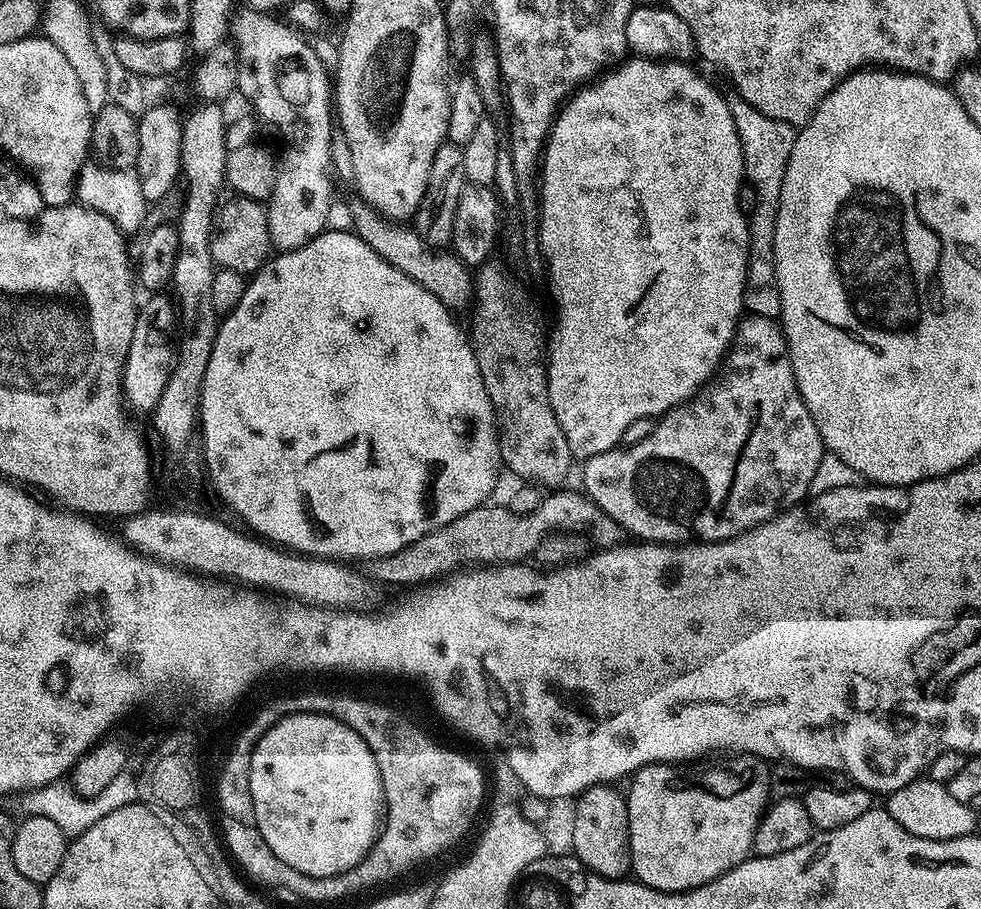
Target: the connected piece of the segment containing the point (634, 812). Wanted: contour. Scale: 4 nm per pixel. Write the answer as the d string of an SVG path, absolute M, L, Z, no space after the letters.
M745 752L725 755L716 758L713 764L708 762L677 762L675 764L648 764L637 772L631 773L632 785L626 791L628 801L628 833L630 834L630 854L632 855L631 875L641 884L650 886L654 890L663 892L689 892L722 874L726 874L734 866L738 866L743 860L753 855L752 843L754 842L754 830L758 826L760 817L764 815L764 809L770 803L770 789L768 787L769 765L758 756L751 756Z

